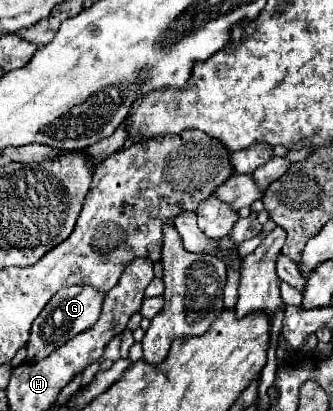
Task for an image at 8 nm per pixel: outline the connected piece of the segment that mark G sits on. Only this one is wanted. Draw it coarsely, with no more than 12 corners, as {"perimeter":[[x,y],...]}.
{"perimeter":[[59,290],[31,326],[27,360],[39,362],[91,328],[105,294]]}

